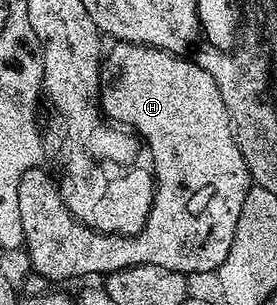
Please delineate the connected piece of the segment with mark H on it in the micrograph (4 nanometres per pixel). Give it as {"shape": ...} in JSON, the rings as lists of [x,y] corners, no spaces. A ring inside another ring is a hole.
{"shape":[[[113,41],[111,45],[100,64],[100,109],[113,123],[131,127],[147,153],[148,150],[152,153],[150,165],[155,186],[148,219],[136,234],[103,234],[92,230],[68,211],[57,179],[53,175],[51,178],[40,166],[30,168],[30,172],[18,180],[18,216],[24,237],[23,249],[28,250],[32,261],[31,273],[52,283],[84,278],[87,274],[107,276],[138,264],[158,264],[158,268],[170,268],[185,276],[211,275],[222,260],[226,260],[226,252],[230,252],[242,200],[246,200],[246,192],[254,185],[232,135],[222,92],[218,92],[218,84],[214,84],[210,72],[203,70],[191,57],[133,42]]]}

